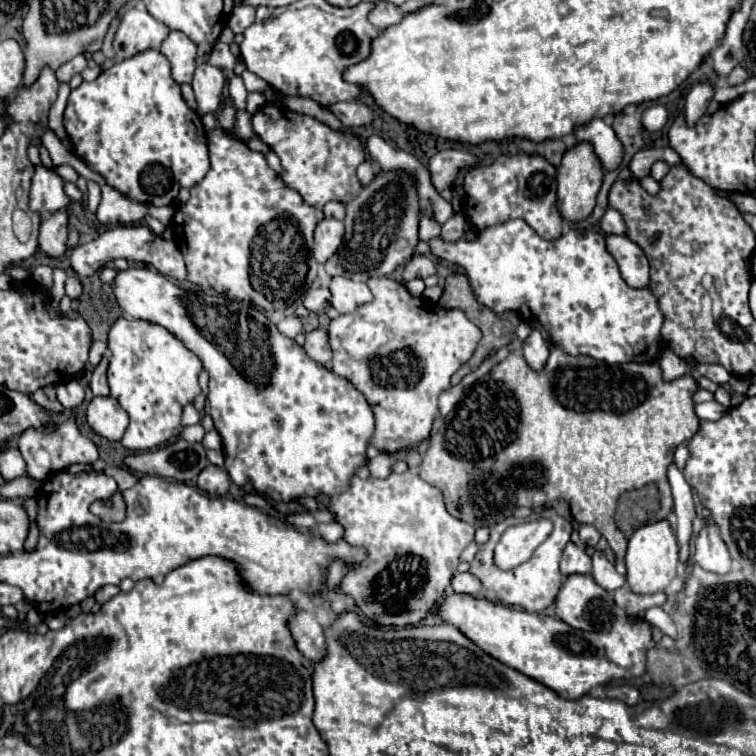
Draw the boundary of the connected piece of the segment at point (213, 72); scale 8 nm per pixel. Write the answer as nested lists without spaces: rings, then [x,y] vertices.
[[[202,63],[196,67],[192,87],[194,87],[200,115],[216,113],[220,109],[224,85],[226,85],[226,79],[218,67],[212,67],[208,63]]]

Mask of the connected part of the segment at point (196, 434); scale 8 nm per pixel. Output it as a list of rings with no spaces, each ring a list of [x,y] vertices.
[[[200,423],[185,427],[181,433],[181,437],[188,442],[200,442],[205,436],[206,431]]]

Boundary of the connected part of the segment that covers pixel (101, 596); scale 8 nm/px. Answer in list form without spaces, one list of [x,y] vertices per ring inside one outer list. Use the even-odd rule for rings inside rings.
[[[106,585],[102,587],[95,595],[95,599],[99,604],[104,604],[112,597],[120,592],[120,588],[114,585]]]

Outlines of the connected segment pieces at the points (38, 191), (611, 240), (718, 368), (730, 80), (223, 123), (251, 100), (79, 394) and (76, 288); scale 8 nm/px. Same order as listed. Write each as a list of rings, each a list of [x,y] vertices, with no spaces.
[[[38,165],[32,177],[30,209],[44,213],[42,217],[48,217],[48,213],[68,207],[70,197],[64,191],[64,183],[66,181],[56,173],[54,167]]]
[[[608,235],[606,247],[616,259],[622,279],[632,289],[644,289],[650,283],[650,263],[634,241],[630,241],[626,235]]]
[[[694,363],[694,369],[698,375],[704,375],[718,385],[726,385],[730,379],[730,373],[722,365],[698,365],[698,363]]]
[[[734,67],[732,69],[732,73],[726,77],[726,85],[730,85],[730,87],[734,87],[734,85],[740,85],[740,83],[744,83],[748,79],[748,73],[744,71],[744,67]]]
[[[224,107],[220,113],[218,113],[218,119],[220,119],[220,127],[228,133],[232,133],[232,125],[234,125],[234,119],[236,119],[236,109],[234,107]]]
[[[248,93],[248,97],[246,97],[246,111],[254,115],[264,103],[266,103],[266,99],[264,99],[262,93]]]
[[[70,381],[70,383],[64,383],[64,385],[58,385],[56,387],[58,391],[58,401],[62,405],[80,405],[84,401],[84,385],[78,383],[78,381]]]
[[[78,275],[68,277],[68,279],[66,279],[66,295],[68,295],[70,299],[74,299],[74,297],[80,297],[80,293],[82,293],[82,283],[80,283]]]

